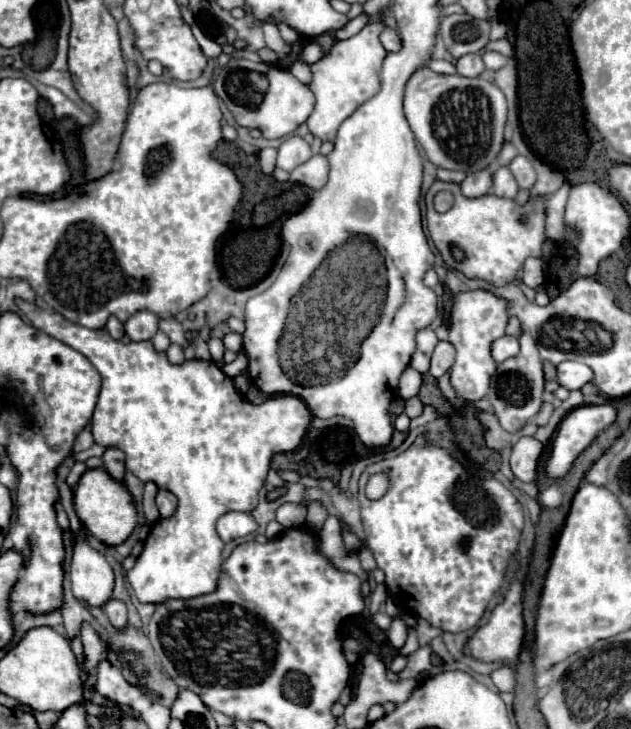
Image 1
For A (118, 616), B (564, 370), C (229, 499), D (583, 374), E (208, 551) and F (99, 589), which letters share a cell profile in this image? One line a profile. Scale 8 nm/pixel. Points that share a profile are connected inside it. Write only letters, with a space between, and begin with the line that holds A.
A
B D
C E
F

